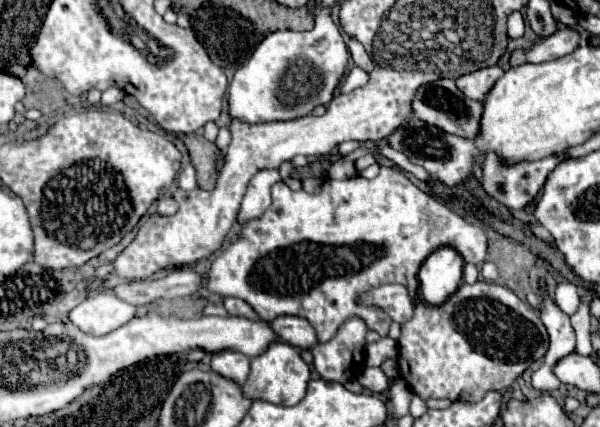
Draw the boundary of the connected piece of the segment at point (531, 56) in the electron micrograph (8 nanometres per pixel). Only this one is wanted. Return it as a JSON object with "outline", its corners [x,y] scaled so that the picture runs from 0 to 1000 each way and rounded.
{"outline":[[[938,66],[938,70],[928,70],[925,80],[918,80],[912,94],[902,94],[898,103],[888,103],[878,117],[852,122],[848,150],[858,159],[858,155],[875,150],[875,145],[898,150],[898,145],[925,141],[925,136],[952,126],[965,103],[968,103],[968,80],[955,66]]]}

